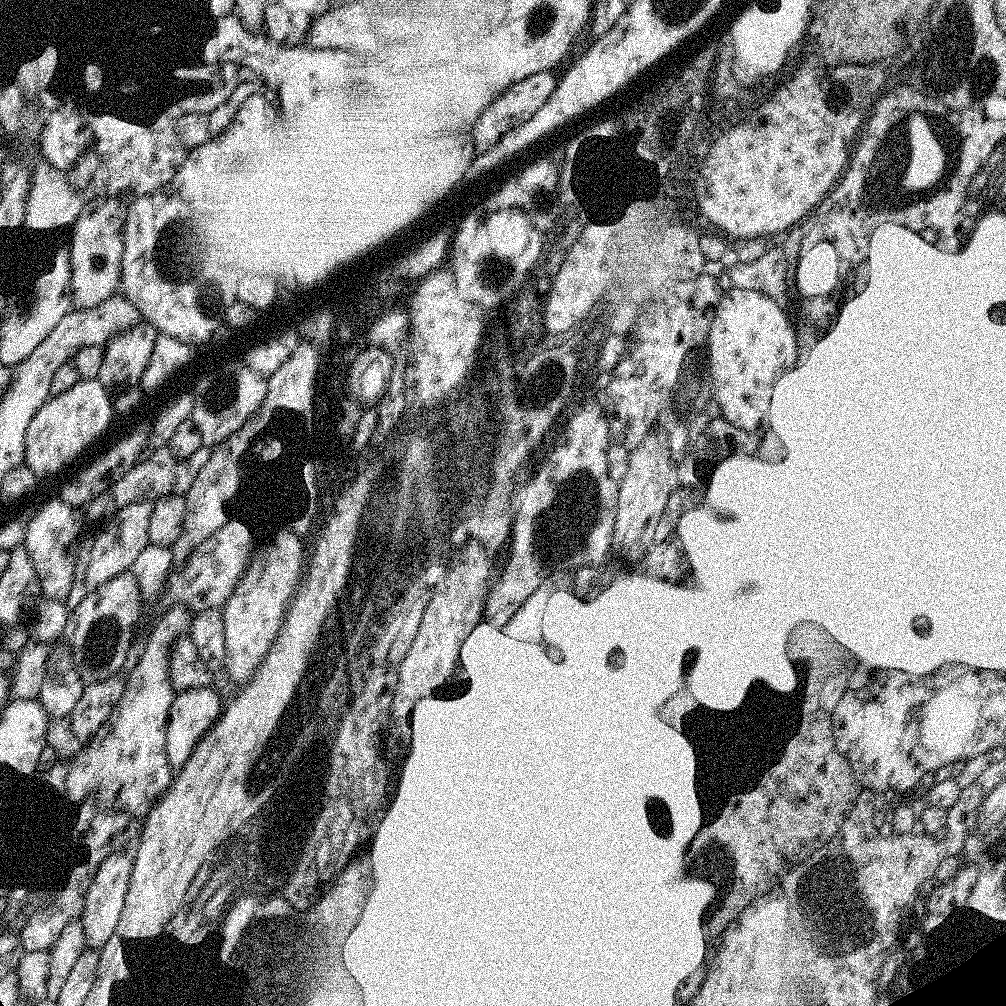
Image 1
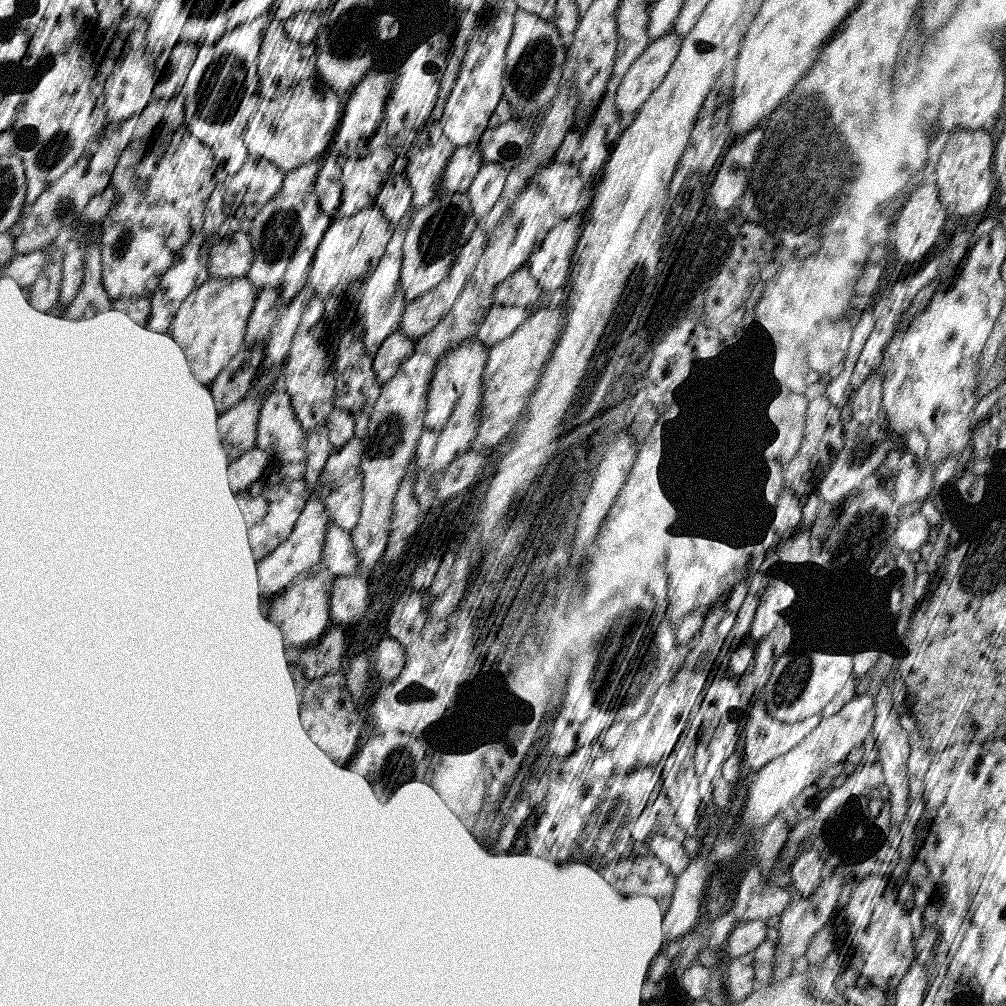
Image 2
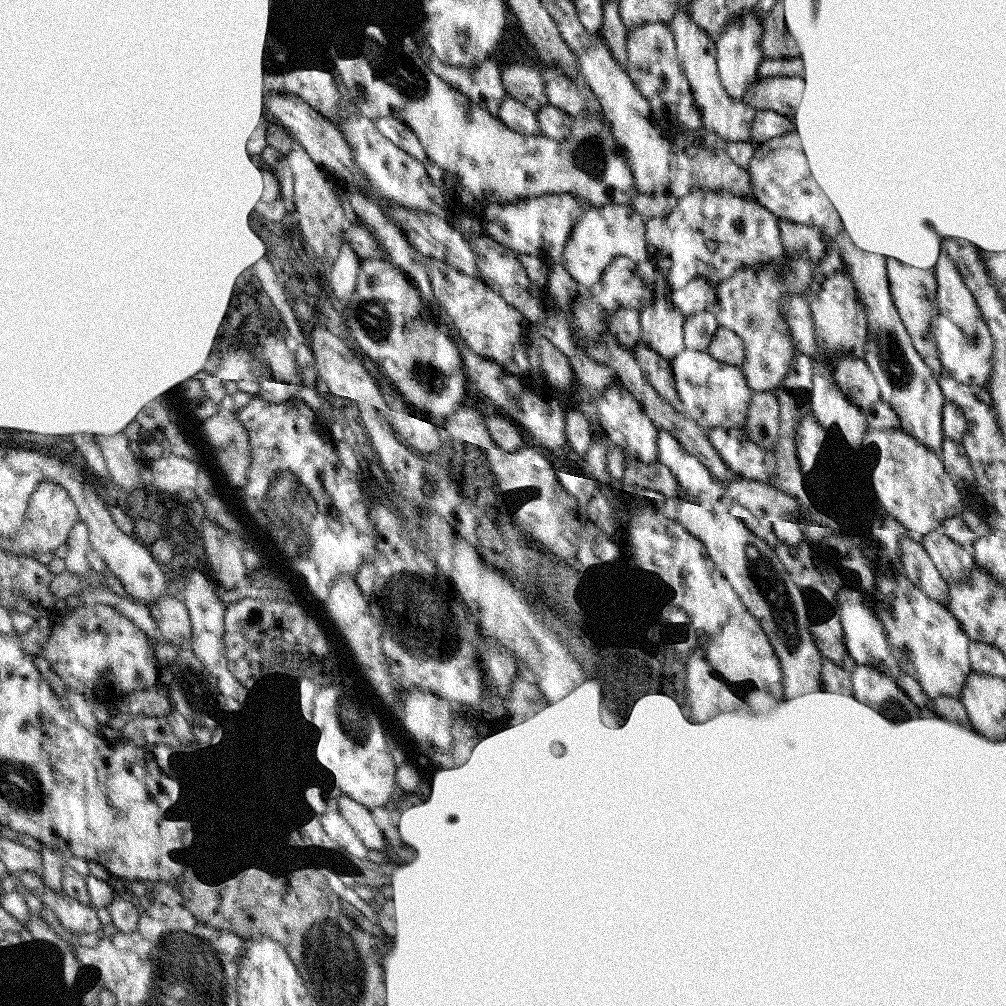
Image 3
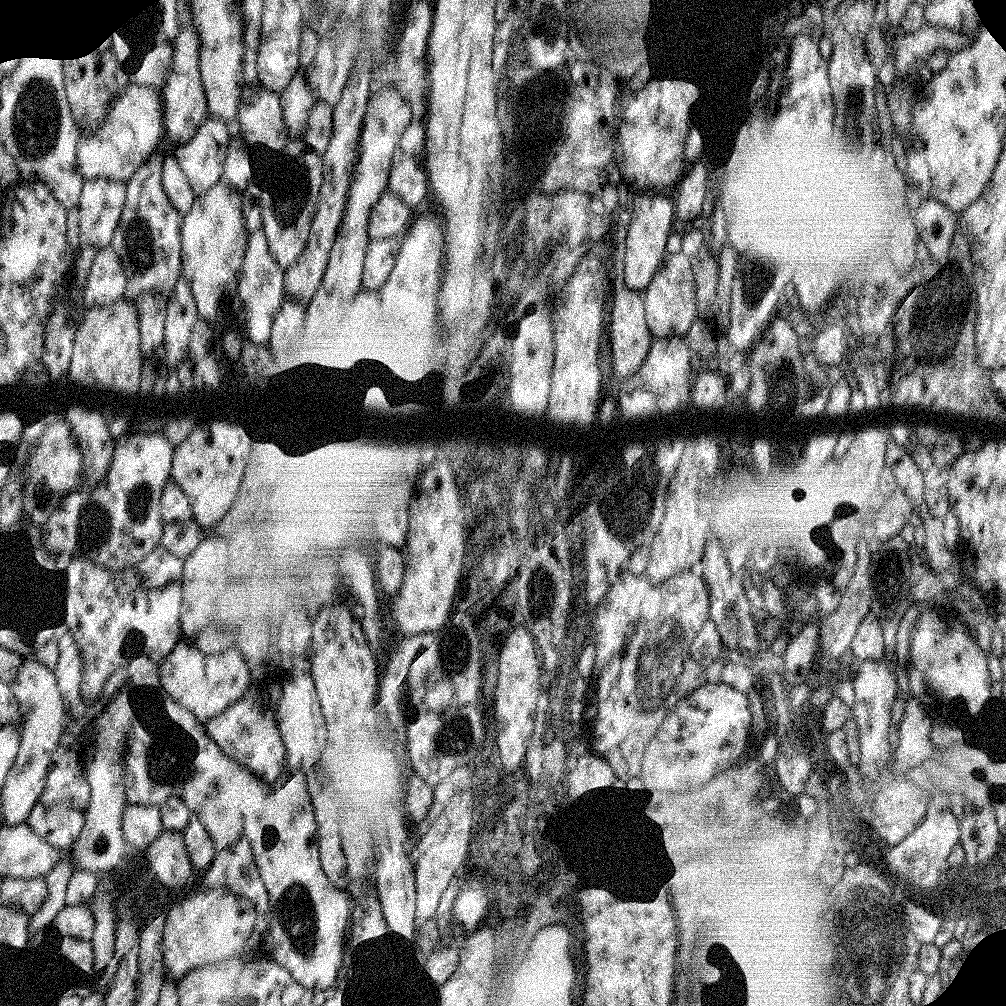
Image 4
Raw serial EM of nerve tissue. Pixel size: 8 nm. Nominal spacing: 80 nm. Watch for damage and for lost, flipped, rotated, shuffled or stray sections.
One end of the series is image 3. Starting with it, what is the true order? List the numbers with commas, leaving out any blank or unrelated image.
3, 4, 2, 1

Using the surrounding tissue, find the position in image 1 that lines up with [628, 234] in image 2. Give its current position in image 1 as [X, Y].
[220, 799]

